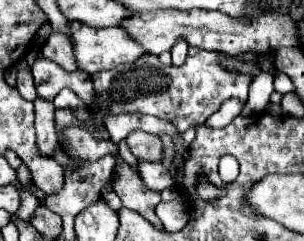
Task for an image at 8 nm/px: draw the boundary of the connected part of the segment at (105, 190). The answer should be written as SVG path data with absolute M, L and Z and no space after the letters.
M108 181L101 189L101 196L116 212L118 212L123 207L120 198L113 191L110 181Z

